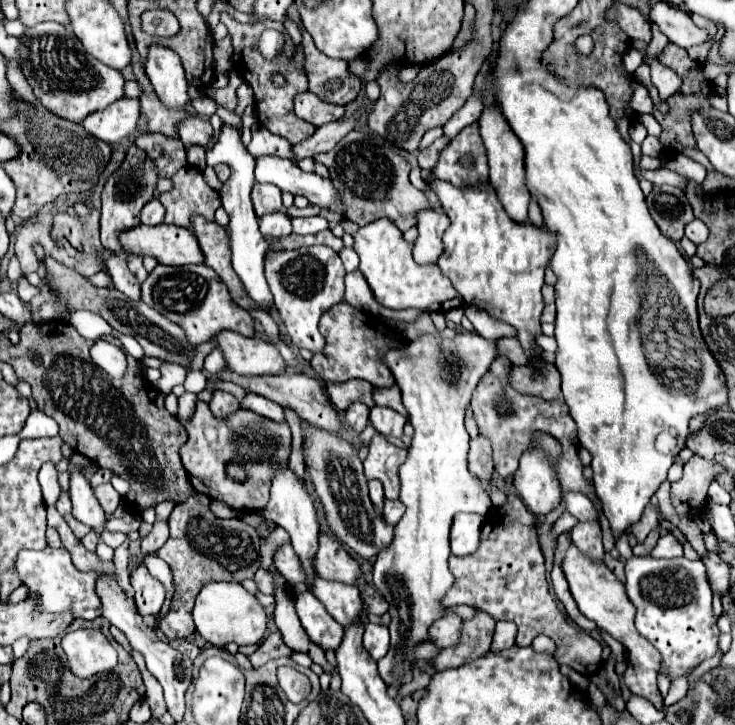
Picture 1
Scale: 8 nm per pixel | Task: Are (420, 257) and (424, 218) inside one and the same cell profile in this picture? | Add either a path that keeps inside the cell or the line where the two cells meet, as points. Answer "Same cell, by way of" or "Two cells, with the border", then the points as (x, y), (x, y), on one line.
Same cell, by way of (426, 238)

